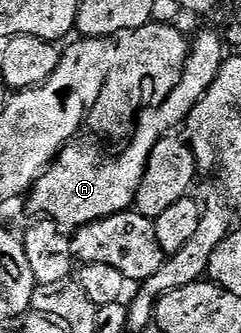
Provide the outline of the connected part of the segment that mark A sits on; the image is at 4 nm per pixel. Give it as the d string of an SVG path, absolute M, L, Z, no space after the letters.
M202 33L195 41L193 38L189 42L182 78L169 95L161 98L159 105L162 106L159 109L146 107L139 112L129 138L131 141L127 143L123 153L98 162L94 161L88 150L76 145L78 143L67 144L29 190L28 198L42 212L39 214L57 221L63 227L77 227L110 217L113 213L127 212L135 204L135 197L144 179L153 148L162 137L177 130L174 128L185 122L216 79L224 60L224 41L219 34L218 37L214 33Z

